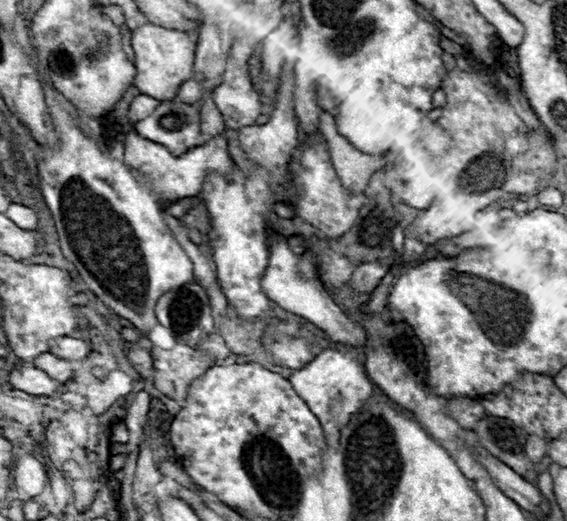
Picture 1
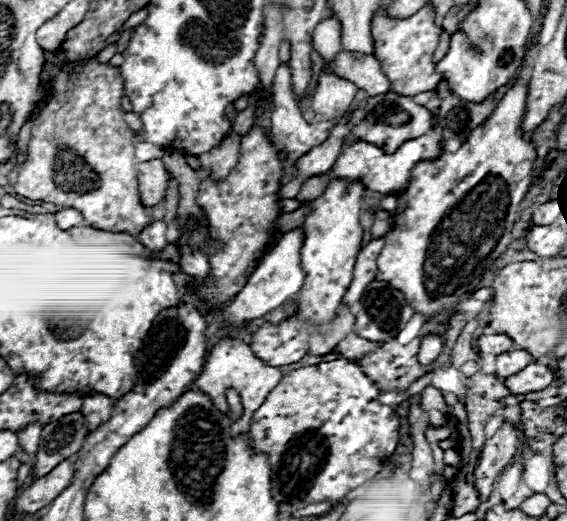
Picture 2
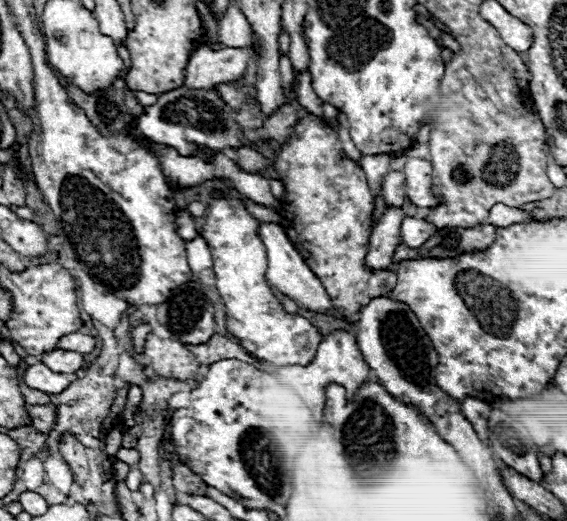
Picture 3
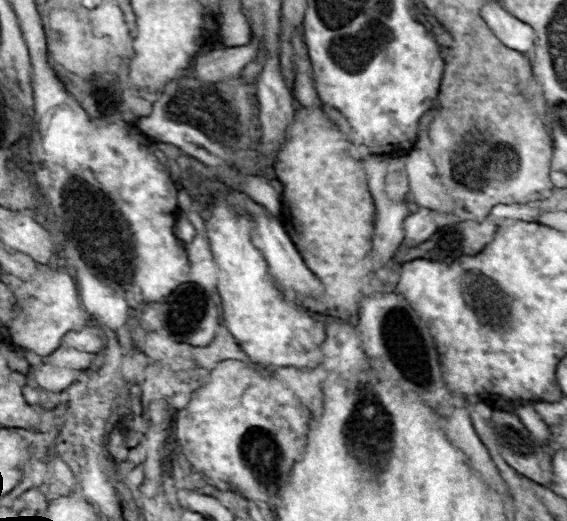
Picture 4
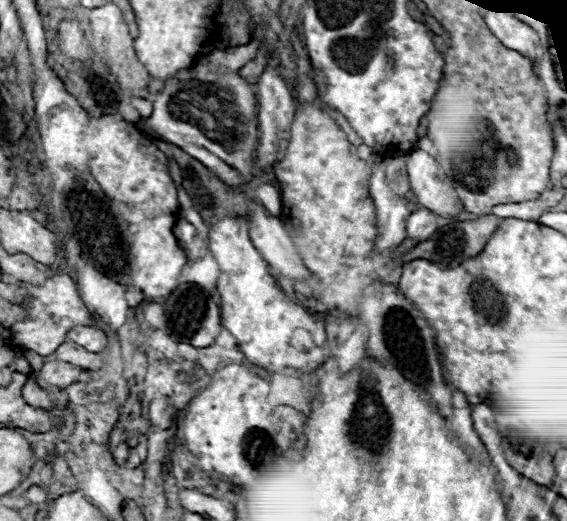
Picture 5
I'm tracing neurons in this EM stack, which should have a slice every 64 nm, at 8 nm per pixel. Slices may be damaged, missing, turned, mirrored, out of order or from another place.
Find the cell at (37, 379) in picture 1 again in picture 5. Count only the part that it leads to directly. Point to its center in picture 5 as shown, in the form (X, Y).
(55, 373)

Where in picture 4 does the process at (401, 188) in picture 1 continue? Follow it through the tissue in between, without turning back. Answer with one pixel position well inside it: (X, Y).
(426, 189)

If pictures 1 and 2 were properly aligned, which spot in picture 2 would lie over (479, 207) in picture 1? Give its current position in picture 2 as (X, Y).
(81, 208)

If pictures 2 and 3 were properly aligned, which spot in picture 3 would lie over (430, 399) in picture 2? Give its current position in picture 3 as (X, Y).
(136, 399)

